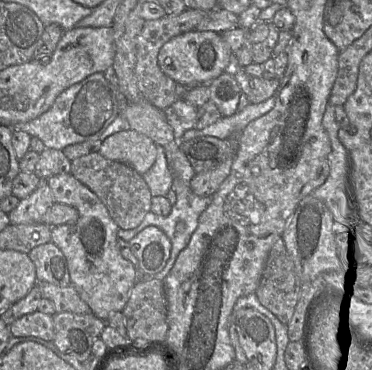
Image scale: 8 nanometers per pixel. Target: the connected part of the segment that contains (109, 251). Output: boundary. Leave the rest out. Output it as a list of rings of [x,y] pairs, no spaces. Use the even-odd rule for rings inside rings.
[[[58,174],[48,178],[47,184],[51,189],[56,203],[73,206],[78,210],[79,218],[75,224],[63,224],[51,228],[51,242],[63,252],[73,287],[81,299],[88,304],[92,313],[106,321],[114,312],[123,312],[133,286],[137,283],[137,268],[125,260],[118,249],[118,226],[111,218],[107,208],[87,186],[73,177],[72,174]]]

